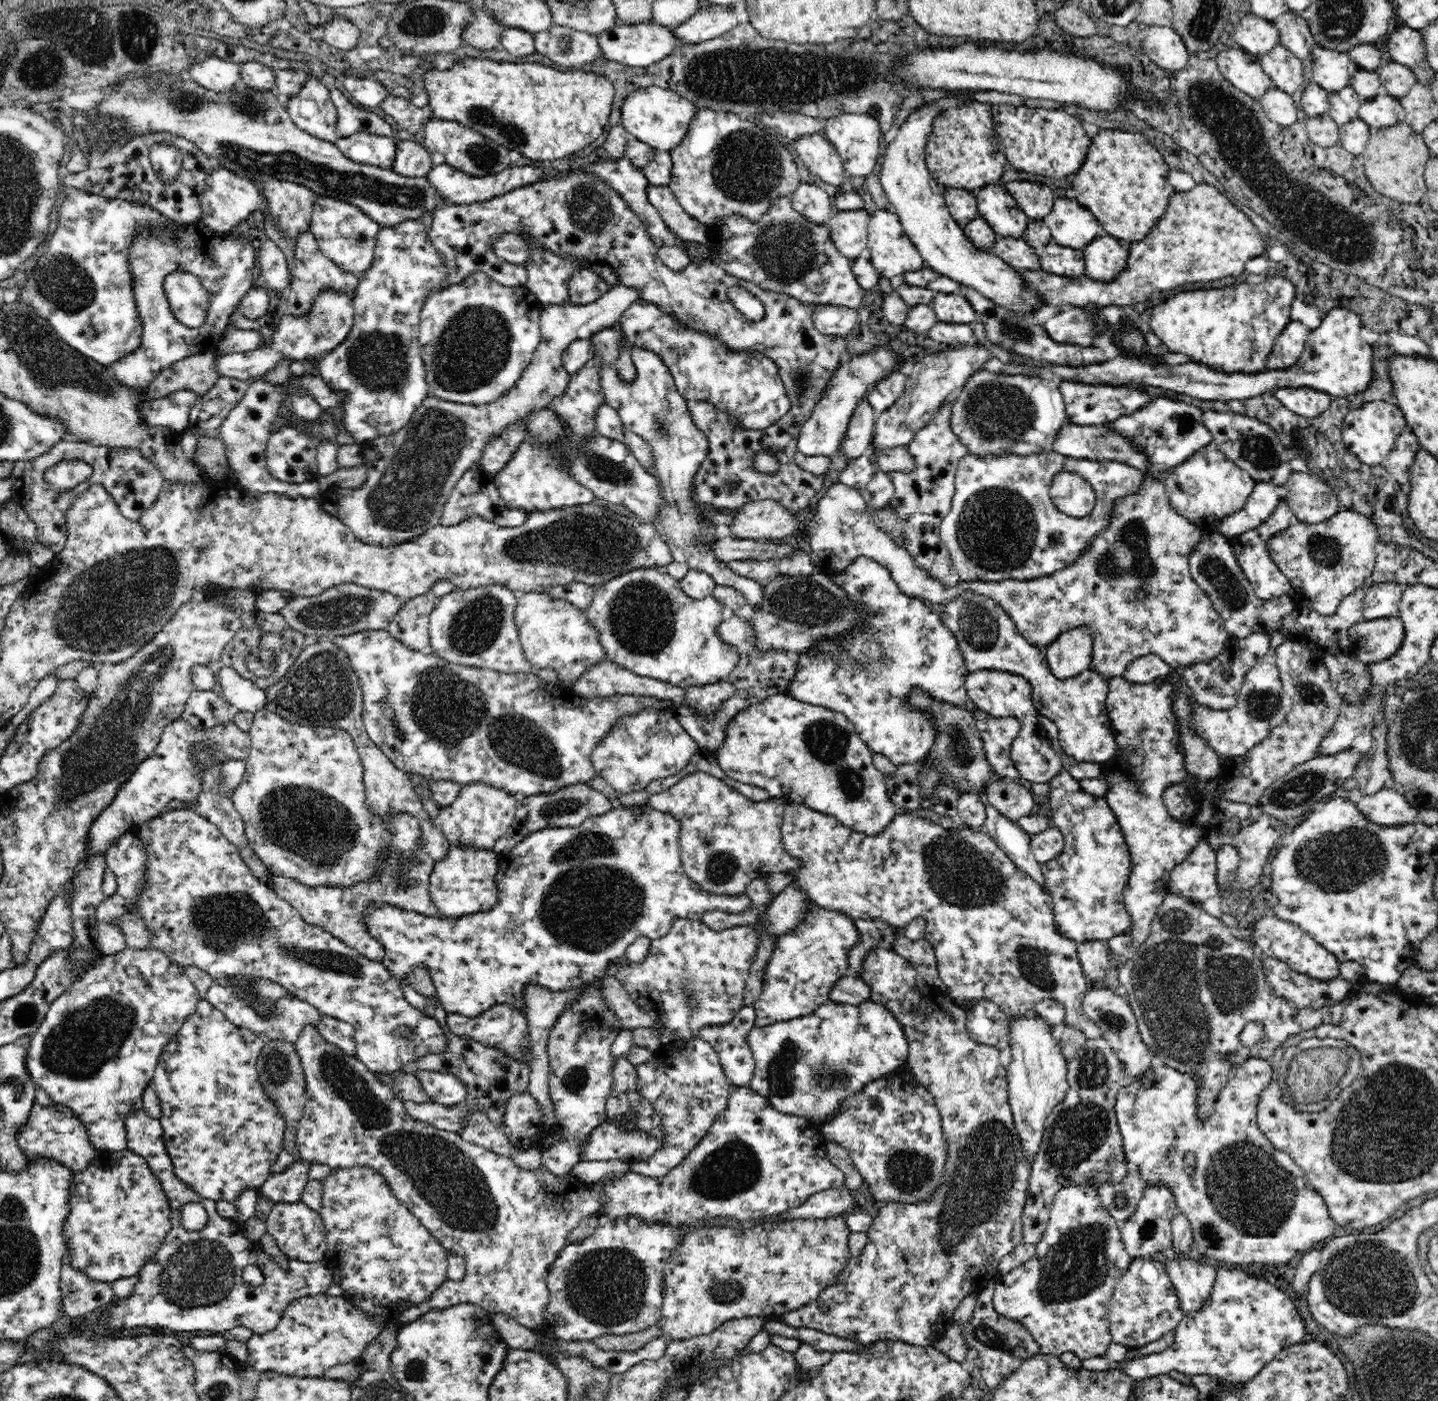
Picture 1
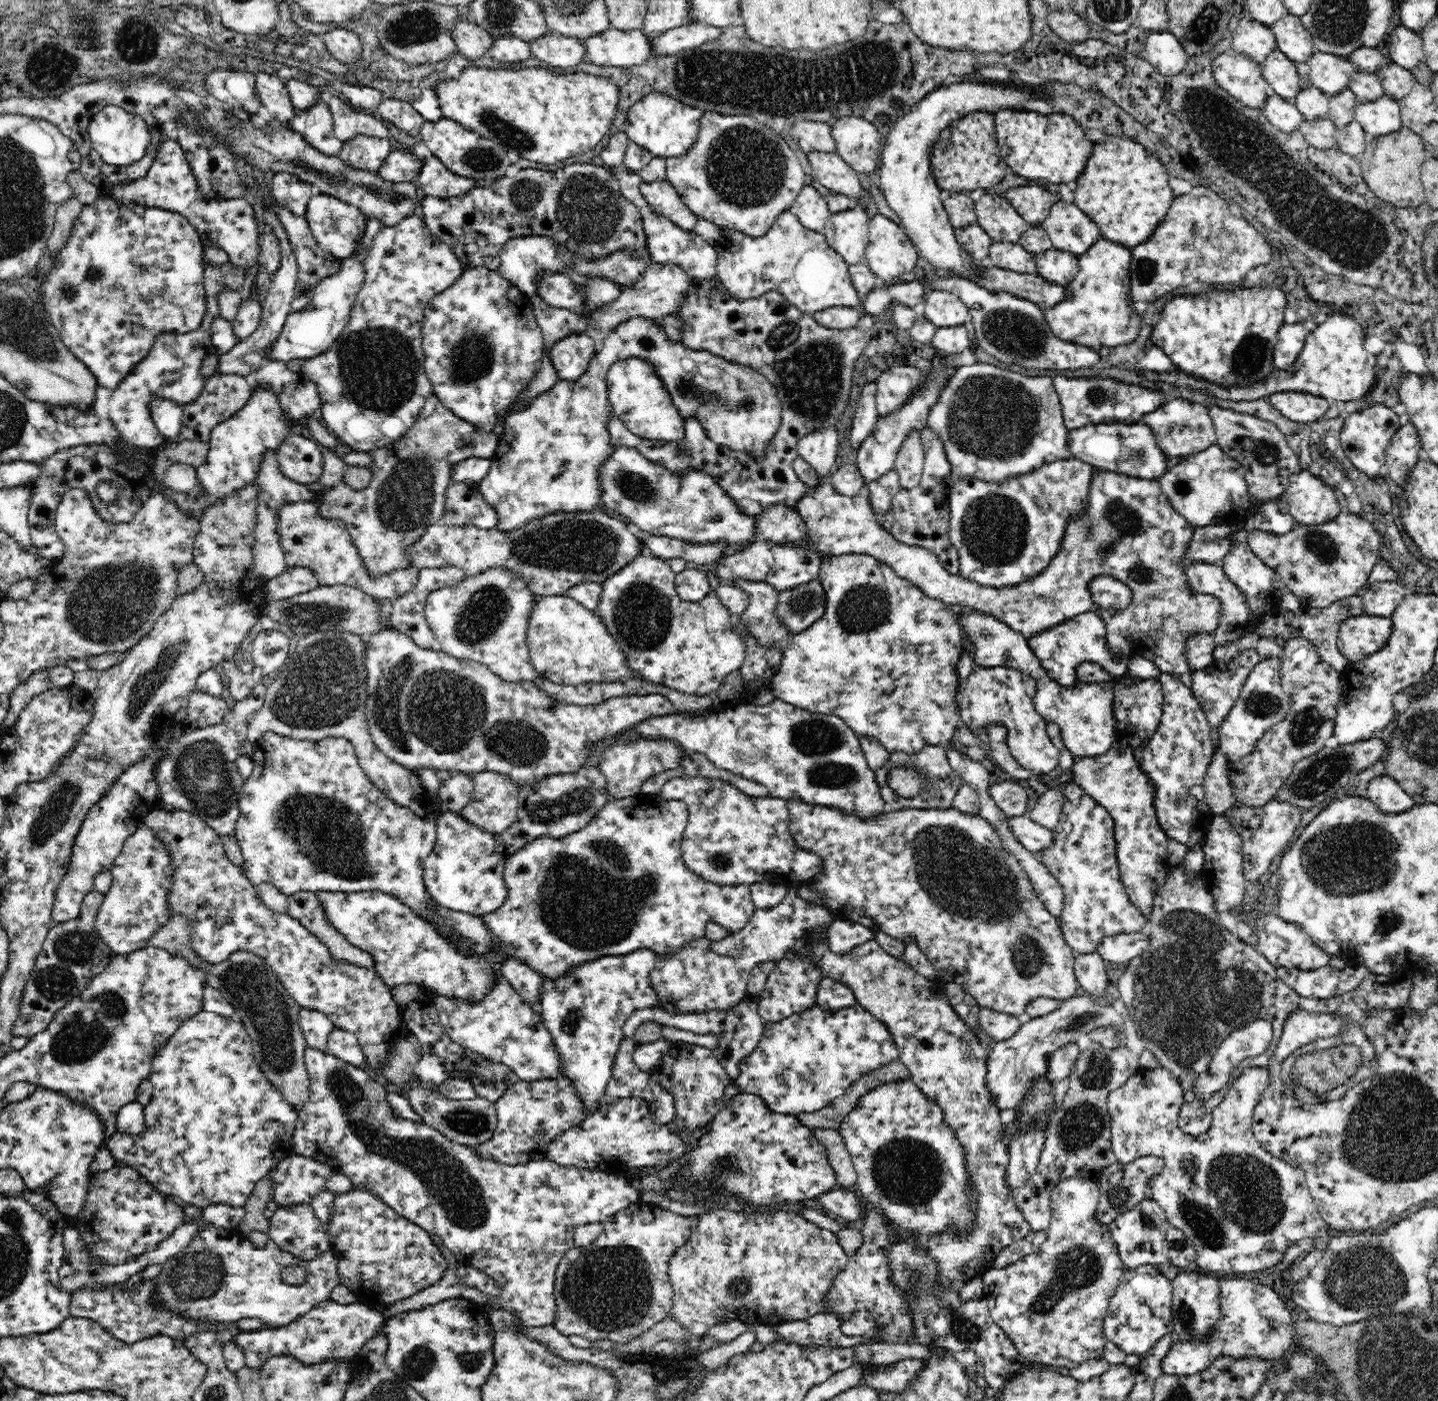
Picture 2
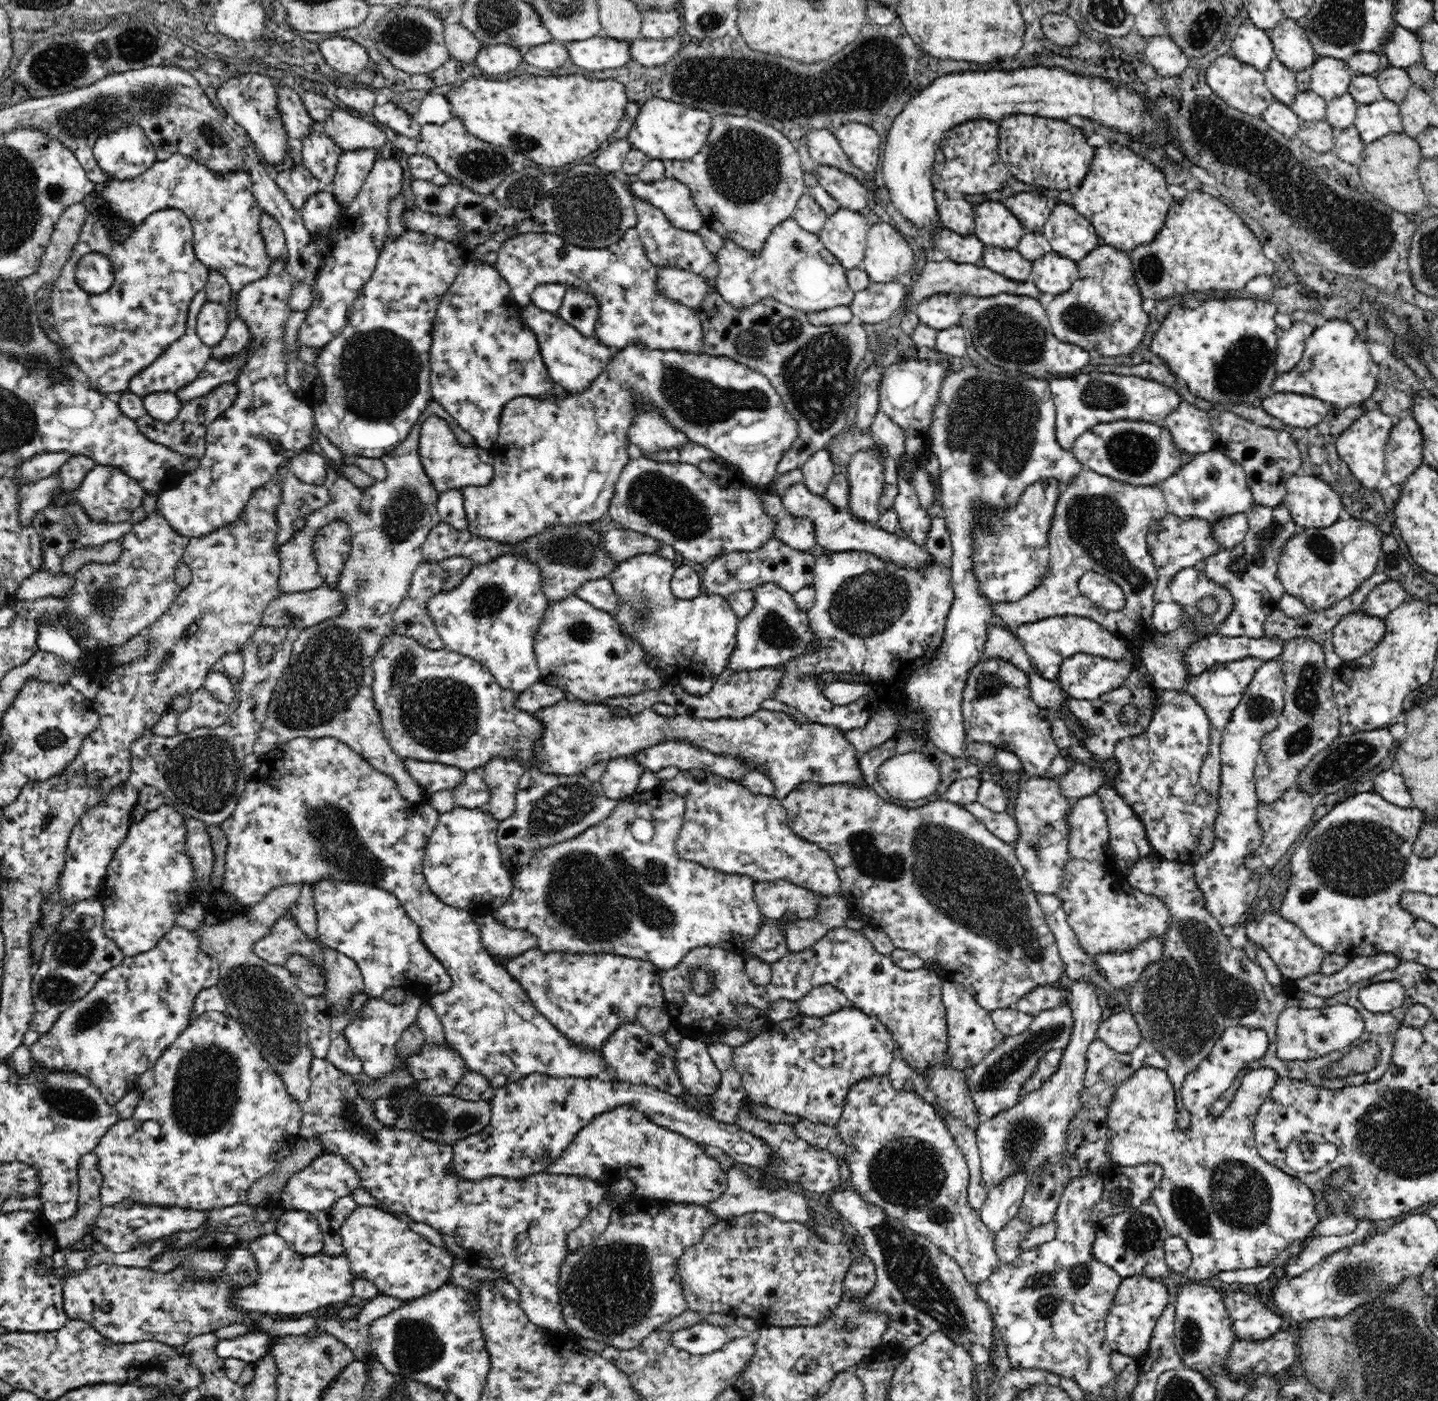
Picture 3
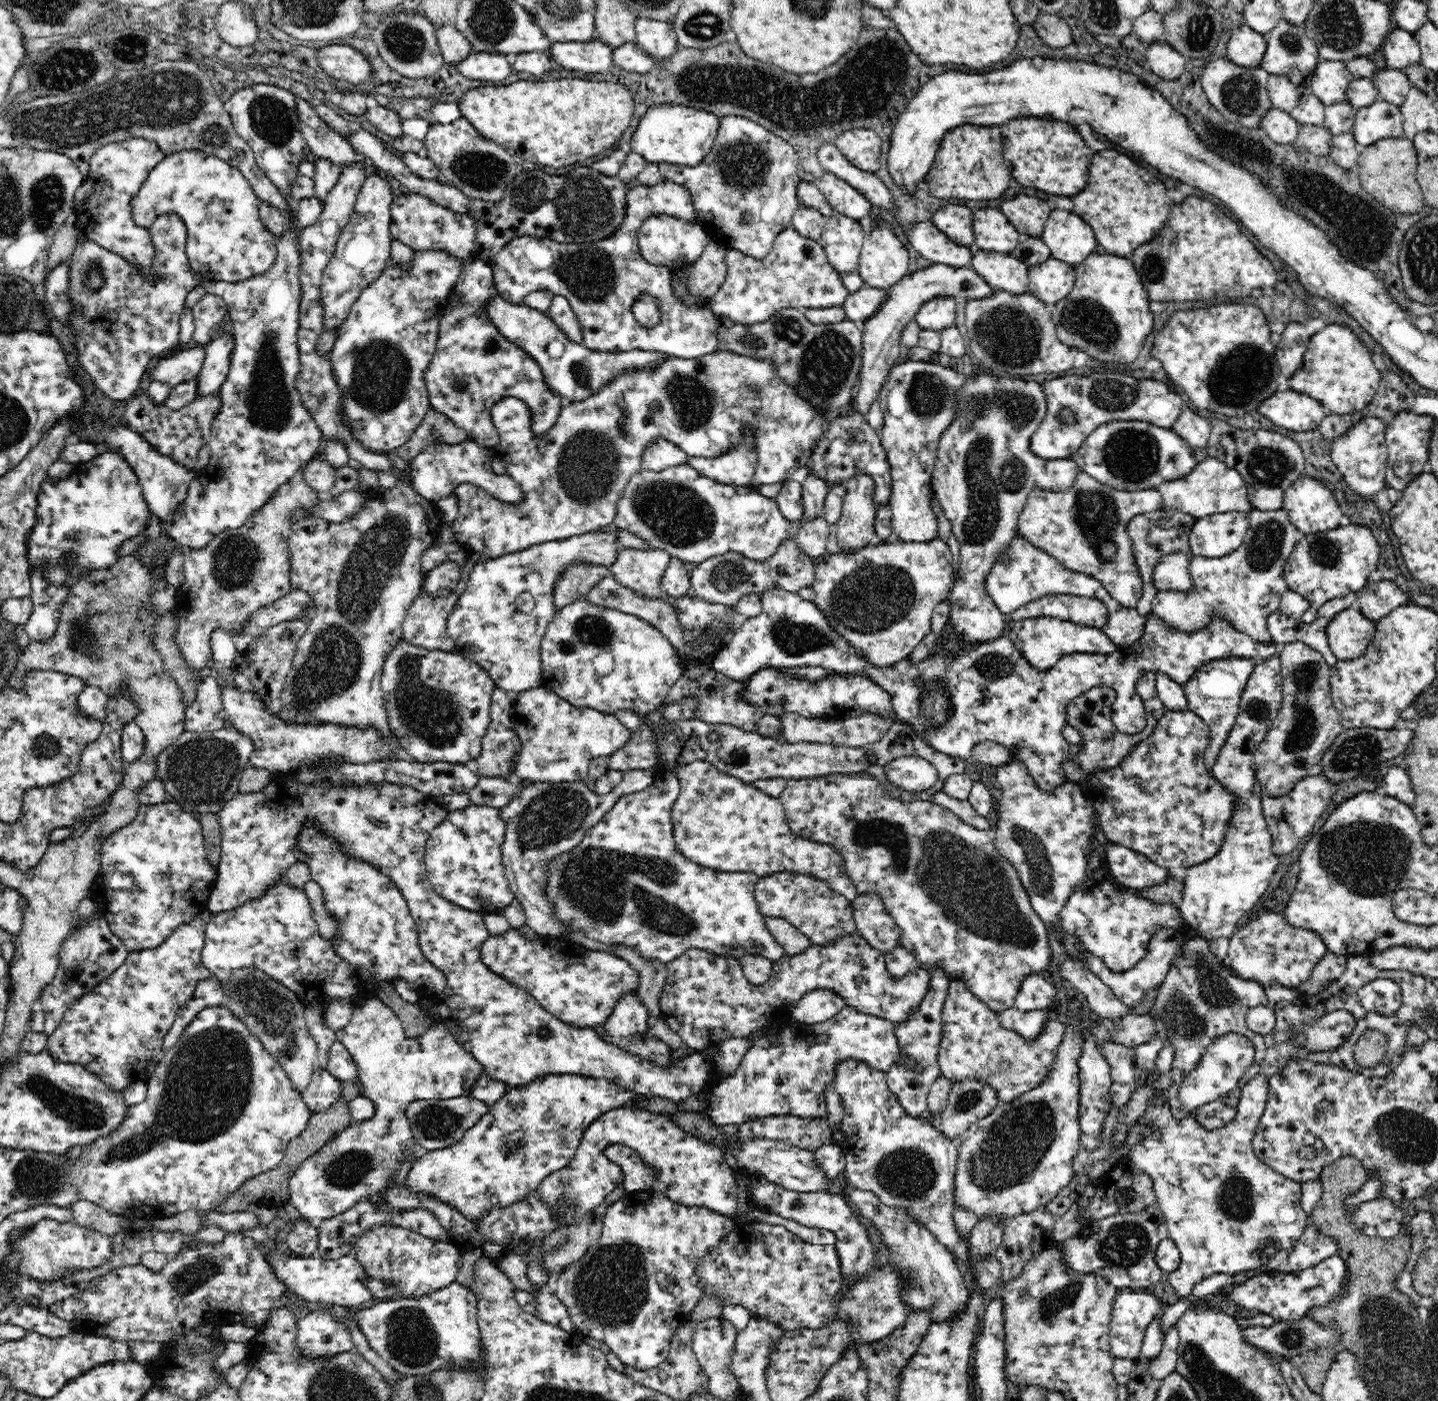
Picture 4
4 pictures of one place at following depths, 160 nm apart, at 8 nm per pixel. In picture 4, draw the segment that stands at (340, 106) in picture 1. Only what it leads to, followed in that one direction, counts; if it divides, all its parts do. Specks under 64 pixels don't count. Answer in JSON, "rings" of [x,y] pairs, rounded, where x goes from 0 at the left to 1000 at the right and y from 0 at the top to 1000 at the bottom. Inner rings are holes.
{"rings":[[[249,93],[246,94],[241,101],[247,106],[248,108],[250,108],[252,113],[255,115],[258,121],[262,122],[273,128],[279,130],[280,133],[284,138],[293,138],[298,141],[303,146],[309,148],[315,150],[318,152],[325,153],[330,157],[332,161],[332,170],[330,171],[329,181],[327,185],[334,185],[337,188],[342,188],[344,183],[356,171],[362,170],[363,168],[369,168],[370,170],[380,170],[389,174],[397,173],[413,173],[424,170],[435,157],[435,153],[435,138],[437,134],[435,131],[430,126],[424,126],[412,120],[399,120],[398,123],[388,126],[382,126],[378,124],[377,121],[365,121],[364,124],[360,124],[355,130],[355,134],[350,136],[350,141],[346,144],[338,144],[334,142],[325,141],[321,136],[317,133],[309,130],[307,128],[292,127],[288,125],[280,116],[279,113],[276,113],[275,110],[270,108],[266,102],[266,99],[259,97],[255,93]]]}

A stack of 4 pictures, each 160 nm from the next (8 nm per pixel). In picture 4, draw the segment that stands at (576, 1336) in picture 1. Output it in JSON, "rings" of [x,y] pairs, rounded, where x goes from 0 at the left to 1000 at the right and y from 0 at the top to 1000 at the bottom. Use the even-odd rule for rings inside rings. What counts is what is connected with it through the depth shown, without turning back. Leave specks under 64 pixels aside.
{"rings":[[[459,848],[452,850],[435,852],[431,857],[426,858],[421,863],[419,879],[416,887],[413,887],[408,892],[408,896],[405,896],[405,898],[403,898],[396,904],[394,904],[391,909],[388,910],[386,924],[391,929],[391,931],[394,931],[396,941],[401,947],[400,950],[403,951],[405,954],[411,954],[414,956],[420,958],[434,974],[437,974],[442,978],[455,976],[463,971],[467,954],[470,954],[471,949],[478,944],[480,937],[487,929],[487,927],[490,926],[489,915],[484,908],[484,904],[494,891],[499,889],[503,886],[503,883],[510,877],[511,873],[510,869],[499,867],[496,864],[490,862],[478,862],[474,859],[469,858],[459,851]]]}

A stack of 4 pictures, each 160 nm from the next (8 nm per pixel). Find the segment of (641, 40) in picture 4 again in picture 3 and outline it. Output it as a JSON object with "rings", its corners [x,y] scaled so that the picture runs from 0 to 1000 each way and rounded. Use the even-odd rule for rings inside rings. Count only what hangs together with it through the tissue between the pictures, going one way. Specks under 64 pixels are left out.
{"rings":[[[473,5],[467,8],[446,9],[446,25],[448,28],[465,29],[474,24]]]}

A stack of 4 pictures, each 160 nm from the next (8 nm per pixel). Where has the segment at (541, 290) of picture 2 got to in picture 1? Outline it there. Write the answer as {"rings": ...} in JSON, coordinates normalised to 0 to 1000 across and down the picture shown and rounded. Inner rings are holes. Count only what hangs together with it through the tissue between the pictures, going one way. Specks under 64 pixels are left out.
{"rings":[[[402,191],[395,200],[396,216],[398,218],[407,218],[416,214],[423,208],[423,202],[417,199],[414,194],[406,193]]]}

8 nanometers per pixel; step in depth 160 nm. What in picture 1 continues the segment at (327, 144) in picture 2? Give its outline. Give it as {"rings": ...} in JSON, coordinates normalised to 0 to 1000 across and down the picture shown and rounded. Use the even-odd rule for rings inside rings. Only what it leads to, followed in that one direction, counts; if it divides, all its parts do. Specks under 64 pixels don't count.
{"rings":[[[215,55],[211,63],[202,69],[201,83],[208,93],[224,101],[234,103],[235,81],[230,71],[230,66],[218,55]]]}

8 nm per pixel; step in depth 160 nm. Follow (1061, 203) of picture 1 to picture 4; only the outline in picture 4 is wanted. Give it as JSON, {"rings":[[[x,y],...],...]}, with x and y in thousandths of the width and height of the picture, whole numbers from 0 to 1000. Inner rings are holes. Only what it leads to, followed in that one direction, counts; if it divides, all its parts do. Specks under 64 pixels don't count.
{"rings":[[[732,148],[727,158],[724,171],[731,179],[731,183],[743,188],[744,190],[751,188],[756,183],[762,179],[764,176],[759,162],[746,151]]]}

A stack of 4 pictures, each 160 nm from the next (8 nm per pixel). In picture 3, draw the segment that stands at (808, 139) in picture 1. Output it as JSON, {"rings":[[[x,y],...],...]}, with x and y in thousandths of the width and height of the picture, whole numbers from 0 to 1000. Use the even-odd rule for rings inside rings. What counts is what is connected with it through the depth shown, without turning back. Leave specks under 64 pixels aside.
{"rings":[[[570,118],[566,125],[570,132],[584,145],[584,149],[599,152],[604,147],[605,136],[593,125],[588,124],[580,118]]]}

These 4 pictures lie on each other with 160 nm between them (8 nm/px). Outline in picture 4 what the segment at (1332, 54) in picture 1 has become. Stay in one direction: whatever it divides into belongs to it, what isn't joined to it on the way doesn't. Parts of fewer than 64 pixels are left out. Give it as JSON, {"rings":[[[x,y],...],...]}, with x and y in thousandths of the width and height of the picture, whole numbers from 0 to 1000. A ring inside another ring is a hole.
{"rings":[[[919,43],[910,57],[910,66],[921,76],[926,76],[937,72],[937,64],[942,56],[935,44]]]}

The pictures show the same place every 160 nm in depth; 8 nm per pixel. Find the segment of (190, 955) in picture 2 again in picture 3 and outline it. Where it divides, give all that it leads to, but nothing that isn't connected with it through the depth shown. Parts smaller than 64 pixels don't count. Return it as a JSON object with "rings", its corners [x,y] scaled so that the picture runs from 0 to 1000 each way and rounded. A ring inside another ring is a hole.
{"rings":[[[200,631],[189,635],[179,645],[172,647],[172,652],[159,655],[150,660],[142,658],[142,648],[139,644],[131,645],[124,652],[122,660],[138,667],[140,677],[152,690],[152,702],[157,714],[156,722],[165,728],[182,754],[192,764],[200,781],[207,787],[216,782],[216,762],[218,752],[216,749],[212,729],[212,711],[205,698],[197,690],[191,690],[177,681],[176,675],[187,662],[209,641],[209,632]]]}

